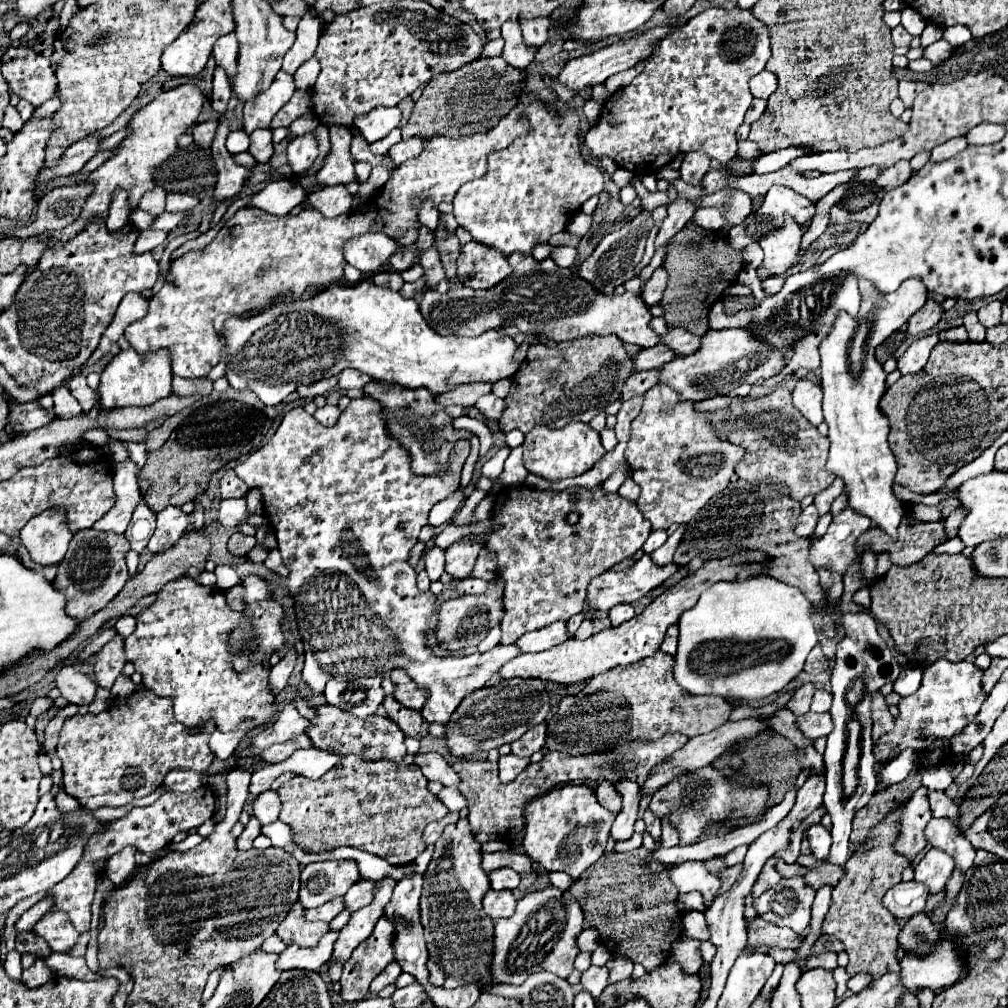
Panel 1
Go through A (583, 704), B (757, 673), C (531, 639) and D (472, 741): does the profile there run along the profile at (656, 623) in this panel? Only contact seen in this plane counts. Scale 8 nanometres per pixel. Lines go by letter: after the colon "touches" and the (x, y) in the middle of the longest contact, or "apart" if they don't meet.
A: touches (623, 665)
B: touches (700, 596)
C: touches (546, 649)
D: touches (524, 677)

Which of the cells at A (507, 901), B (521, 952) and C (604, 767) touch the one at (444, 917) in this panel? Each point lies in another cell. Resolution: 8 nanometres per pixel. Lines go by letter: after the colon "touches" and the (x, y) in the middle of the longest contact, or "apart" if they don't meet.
A: touches (482, 905)
B: touches (492, 952)
C: touches (472, 832)

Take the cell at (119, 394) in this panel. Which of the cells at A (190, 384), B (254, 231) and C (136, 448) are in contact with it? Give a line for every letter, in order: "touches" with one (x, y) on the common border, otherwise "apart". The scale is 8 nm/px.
A: touches (171, 383)
B: touches (154, 350)
C: apart

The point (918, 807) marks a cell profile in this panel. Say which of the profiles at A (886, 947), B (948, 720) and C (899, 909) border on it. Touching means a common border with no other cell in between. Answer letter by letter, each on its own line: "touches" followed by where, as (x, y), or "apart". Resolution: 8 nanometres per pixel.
A: touches (898, 835)
B: apart
C: apart

